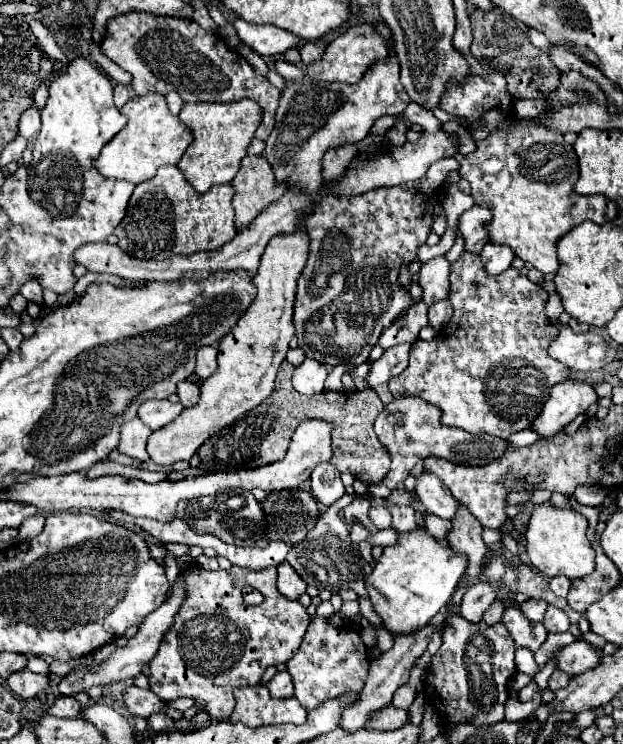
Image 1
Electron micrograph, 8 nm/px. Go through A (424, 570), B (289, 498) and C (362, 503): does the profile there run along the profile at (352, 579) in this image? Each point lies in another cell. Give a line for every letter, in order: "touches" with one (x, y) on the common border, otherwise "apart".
A: touches (366, 582)
B: touches (308, 530)
C: touches (350, 503)

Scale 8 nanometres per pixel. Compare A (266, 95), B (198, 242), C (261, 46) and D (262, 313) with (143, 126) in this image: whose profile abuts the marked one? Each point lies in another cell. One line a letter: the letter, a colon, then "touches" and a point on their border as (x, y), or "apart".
A: touches (149, 92)
B: touches (155, 173)
C: apart
D: apart

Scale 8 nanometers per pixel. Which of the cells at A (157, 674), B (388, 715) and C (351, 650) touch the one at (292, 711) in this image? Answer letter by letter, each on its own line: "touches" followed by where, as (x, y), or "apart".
A: touches (234, 696)
B: apart
C: touches (299, 703)

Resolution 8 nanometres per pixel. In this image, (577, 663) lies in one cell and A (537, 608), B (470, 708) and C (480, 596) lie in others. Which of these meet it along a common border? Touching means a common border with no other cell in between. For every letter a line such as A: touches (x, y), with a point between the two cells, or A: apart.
A: apart
B: apart
C: apart

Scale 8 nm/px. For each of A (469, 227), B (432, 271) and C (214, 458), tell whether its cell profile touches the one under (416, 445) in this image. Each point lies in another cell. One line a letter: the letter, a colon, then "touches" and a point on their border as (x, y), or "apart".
A: apart
B: apart
C: touches (377, 435)

